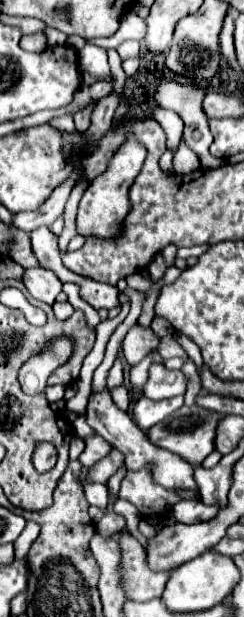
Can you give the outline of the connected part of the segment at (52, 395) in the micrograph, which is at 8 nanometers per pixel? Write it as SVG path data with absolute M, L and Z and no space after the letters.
M58 336L54 338L52 342L48 342L38 354L30 356L22 368L20 368L20 374L18 374L18 380L20 380L20 386L26 394L34 396L34 394L40 394L40 392L46 392L46 398L50 402L56 402L56 400L62 400L62 390L58 388L48 388L46 386L46 380L48 376L64 366L64 362L68 362L68 358L74 354L74 340L68 338L68 336Z

